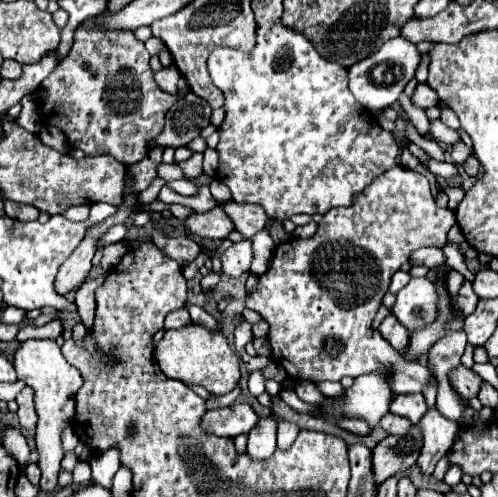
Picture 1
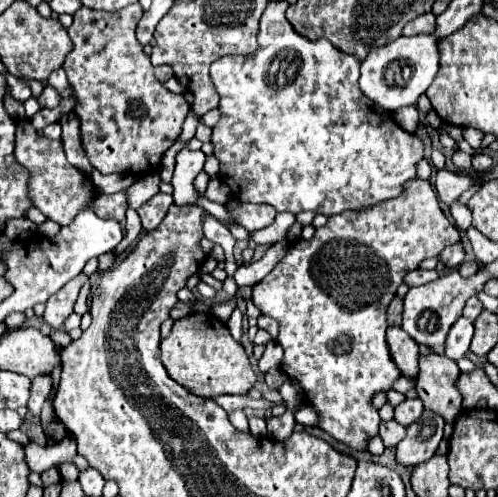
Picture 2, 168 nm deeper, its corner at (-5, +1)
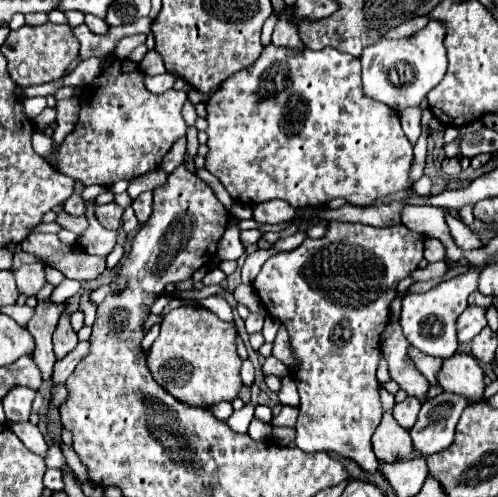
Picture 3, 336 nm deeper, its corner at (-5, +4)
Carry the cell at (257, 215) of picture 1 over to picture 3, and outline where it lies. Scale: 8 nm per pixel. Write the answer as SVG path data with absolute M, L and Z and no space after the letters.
M269 200L253 206L253 220L257 224L281 224L295 218L295 208L283 200Z

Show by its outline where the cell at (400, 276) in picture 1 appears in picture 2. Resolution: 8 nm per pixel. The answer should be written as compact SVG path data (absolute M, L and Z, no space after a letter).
M415 269L415 271L409 271L405 275L405 283L409 287L417 287L417 285L425 285L429 281L435 281L439 277L439 273L433 269L433 271L425 271L425 269Z

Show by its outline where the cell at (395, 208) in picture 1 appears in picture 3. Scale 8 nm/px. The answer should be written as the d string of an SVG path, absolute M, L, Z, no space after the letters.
M331 220L327 232L319 240L307 238L301 246L289 252L273 254L253 280L257 294L267 312L285 324L289 332L291 352L297 360L293 380L301 394L297 438L295 444L305 452L337 452L353 458L363 470L375 472L377 458L371 446L371 436L381 422L383 410L379 400L379 380L375 376L383 358L379 336L389 320L389 306L397 296L397 284L407 278L423 260L425 236L407 226L373 228L353 222Z

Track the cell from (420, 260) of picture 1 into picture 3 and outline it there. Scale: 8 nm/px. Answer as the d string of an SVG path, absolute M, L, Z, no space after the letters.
M445 214L445 220L447 220L447 226L451 230L451 236L455 240L455 244L461 248L461 250L473 250L473 248L479 248L481 246L481 240L477 238L475 232L471 232L461 220Z

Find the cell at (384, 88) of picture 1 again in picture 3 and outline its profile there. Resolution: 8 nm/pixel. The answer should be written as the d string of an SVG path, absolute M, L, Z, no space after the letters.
M429 20L429 24L403 40L381 40L379 44L367 46L361 54L363 66L363 94L387 104L395 112L407 106L419 106L429 90L439 84L447 70L445 56L445 24L441 20Z

